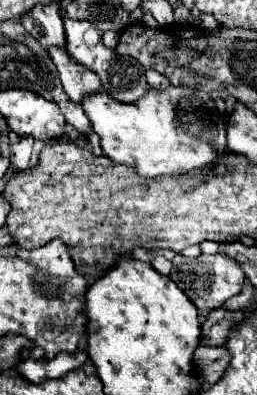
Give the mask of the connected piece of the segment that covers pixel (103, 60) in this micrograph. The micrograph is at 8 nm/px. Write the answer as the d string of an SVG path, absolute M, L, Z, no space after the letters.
M64 17L64 27L66 27L66 35L68 35L68 55L72 55L72 61L92 69L100 81L102 81L102 89L108 91L116 101L122 103L134 103L138 101L142 95L148 93L148 83L146 83L146 69L144 65L140 65L136 59L132 57L124 57L118 55L114 49L108 49L102 45L102 31L98 31L96 27L92 27L92 23L84 23L84 21L72 21L68 17Z

